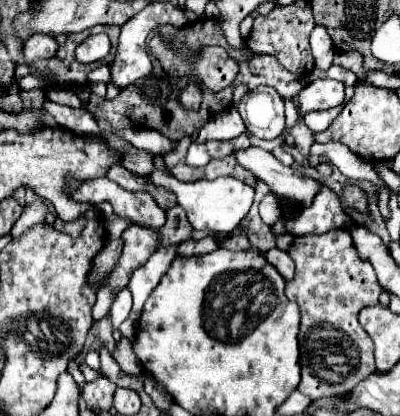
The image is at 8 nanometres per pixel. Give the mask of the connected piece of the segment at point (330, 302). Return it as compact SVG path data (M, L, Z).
M331 230L321 236L295 236L293 242L287 254L293 258L297 270L293 282L285 286L285 296L301 310L301 382L297 390L311 400L337 396L353 390L375 372L373 340L361 328L357 314L361 308L377 304L383 288L373 266L357 258L353 240L345 230Z

